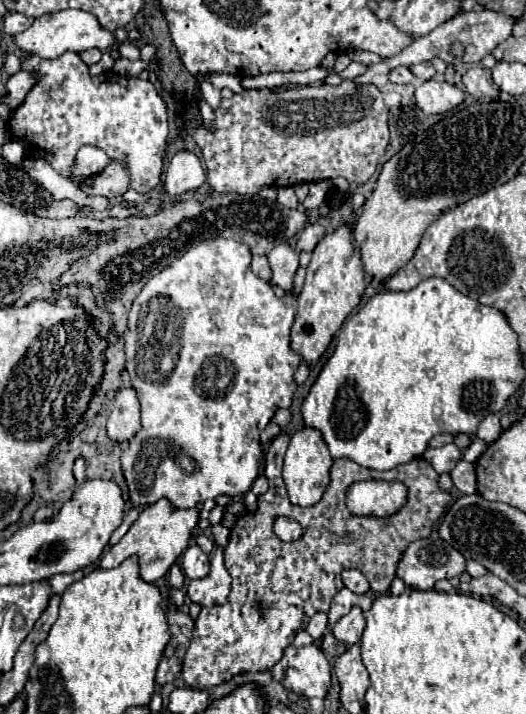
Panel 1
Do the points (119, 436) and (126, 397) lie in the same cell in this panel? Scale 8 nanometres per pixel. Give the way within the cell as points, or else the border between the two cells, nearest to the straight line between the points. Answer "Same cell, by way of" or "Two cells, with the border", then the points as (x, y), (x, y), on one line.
Same cell, by way of (133, 418)

